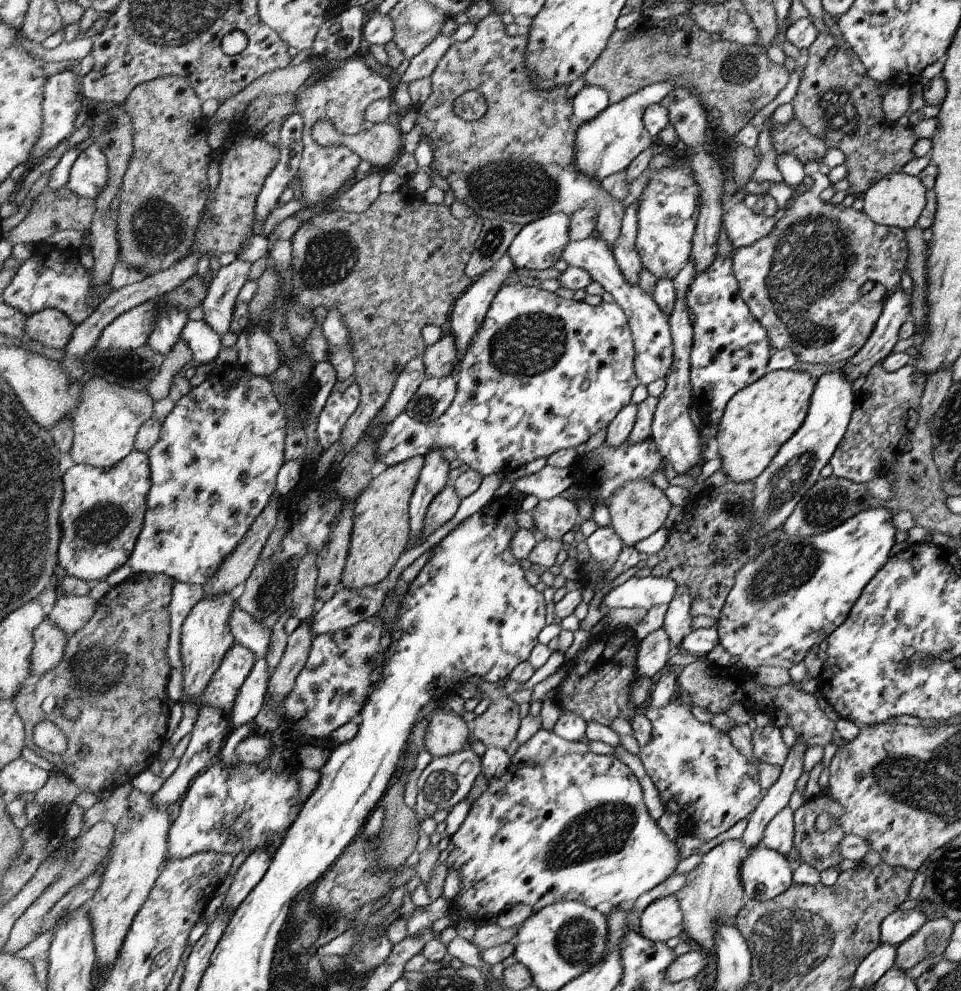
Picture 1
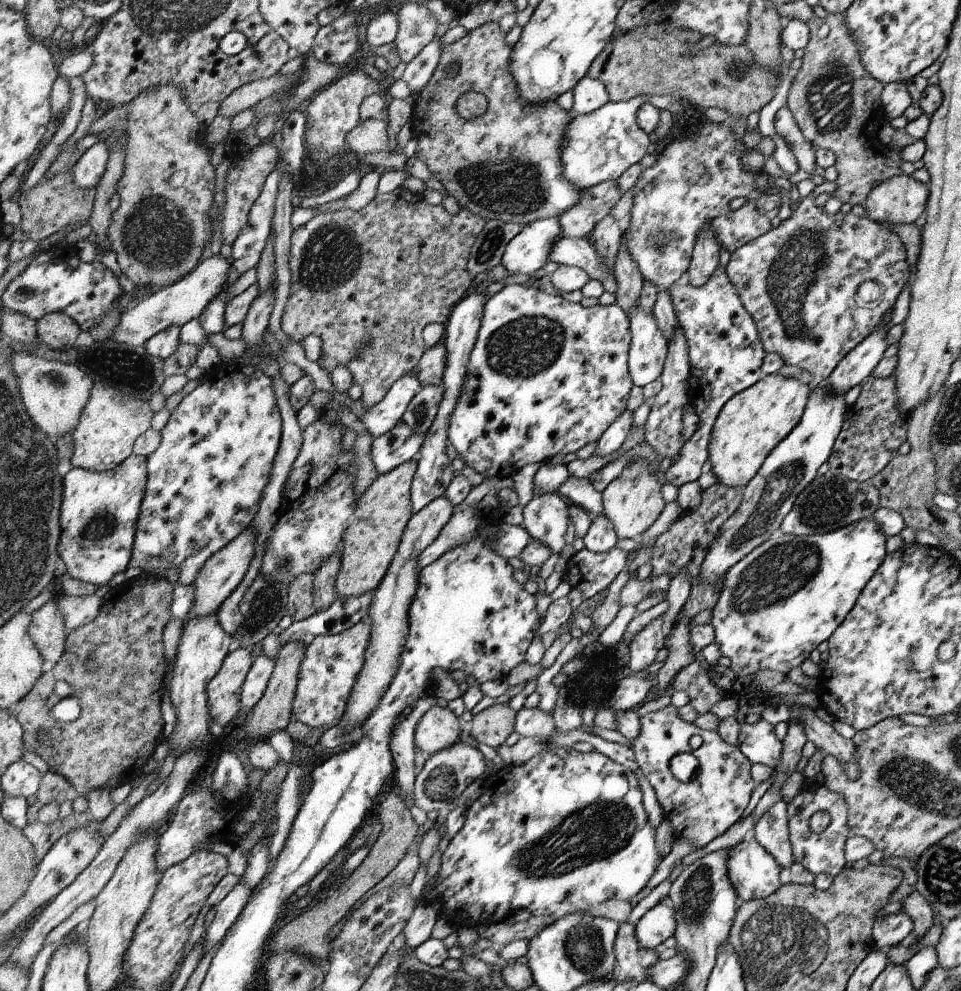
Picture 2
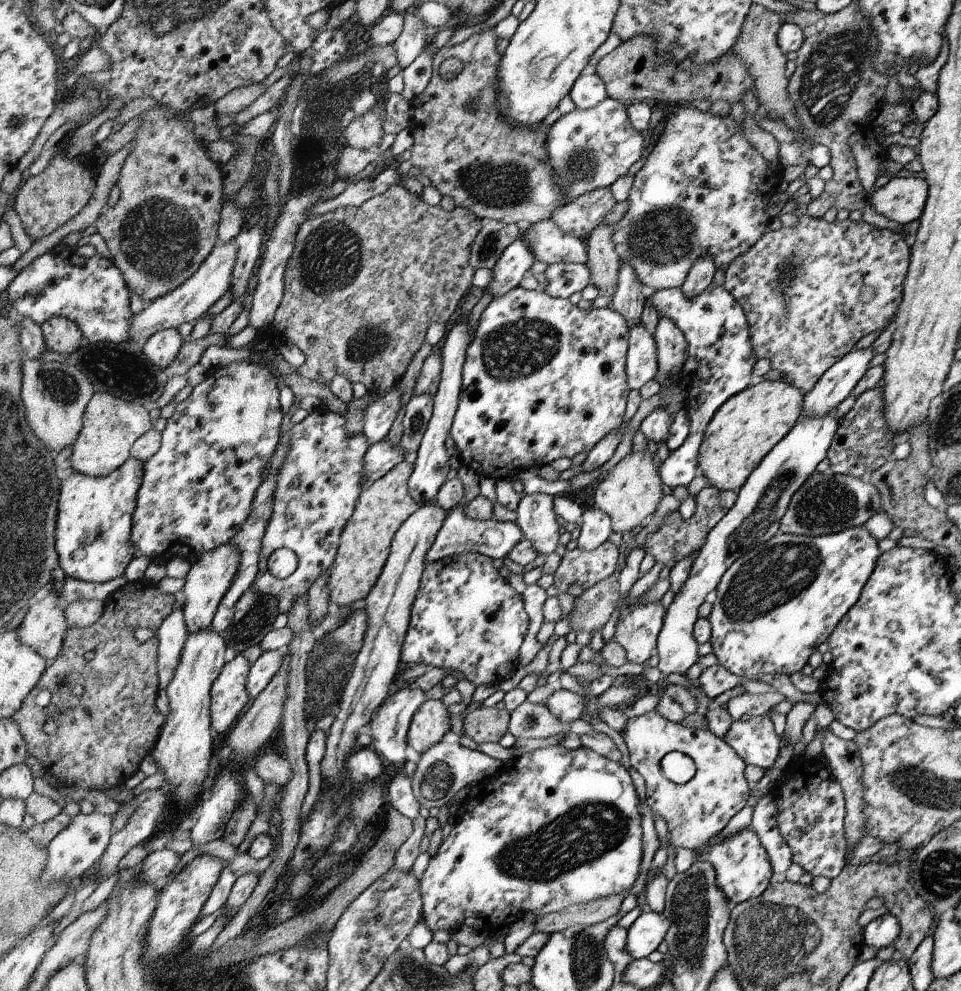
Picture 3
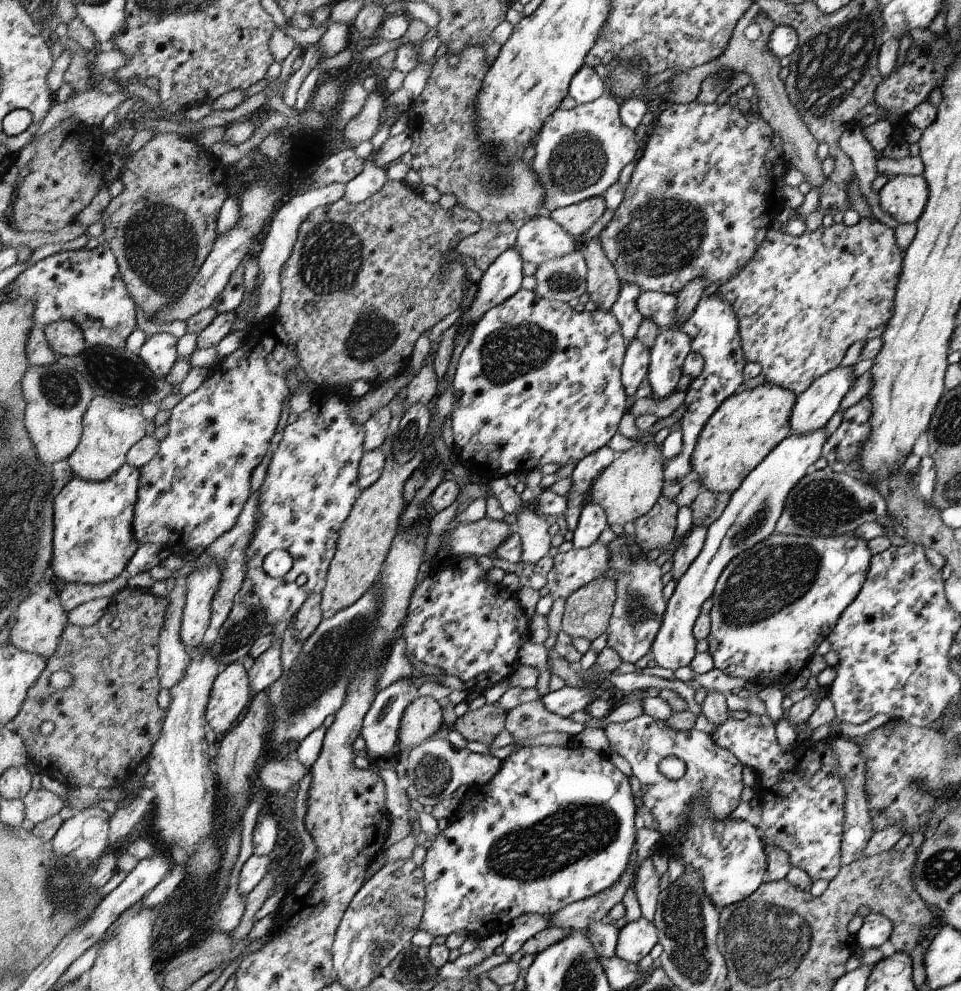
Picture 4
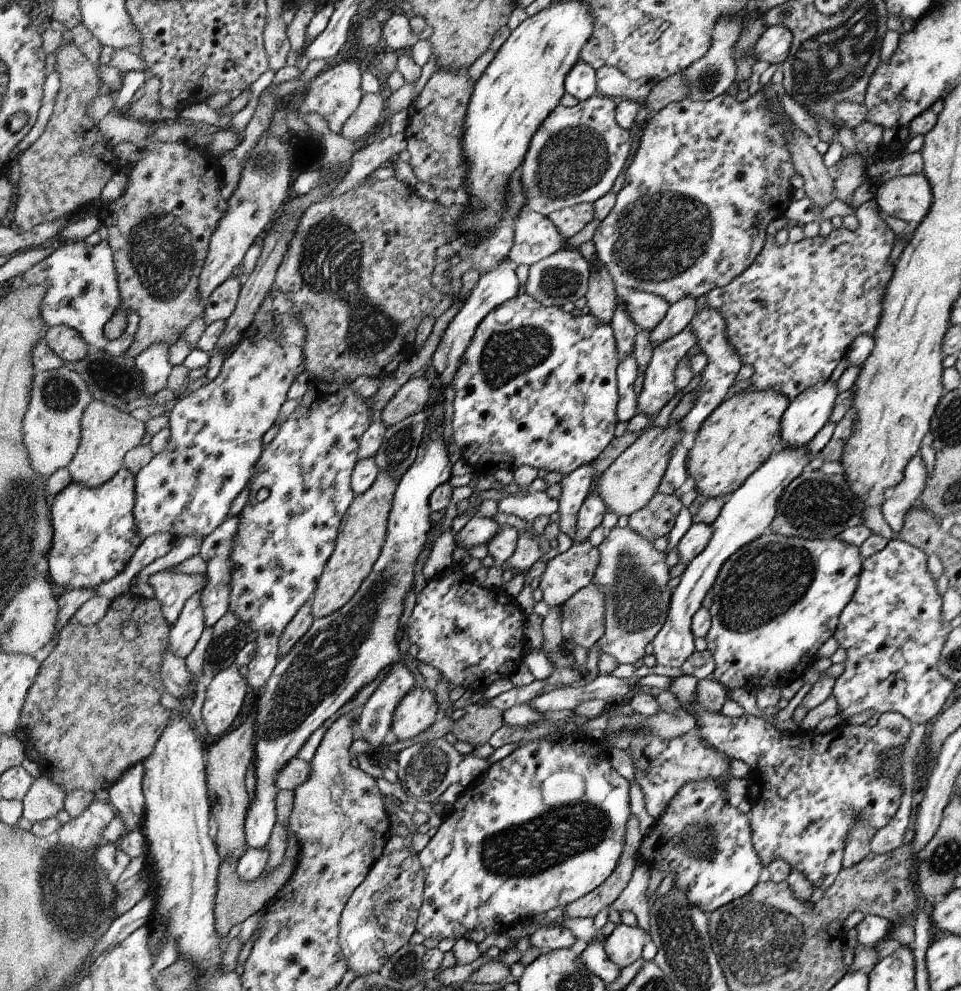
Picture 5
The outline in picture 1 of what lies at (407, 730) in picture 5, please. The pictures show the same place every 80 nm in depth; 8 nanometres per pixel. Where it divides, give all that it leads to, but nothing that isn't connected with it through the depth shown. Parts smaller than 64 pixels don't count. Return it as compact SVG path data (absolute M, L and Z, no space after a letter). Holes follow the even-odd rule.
M438 706L424 734L424 746L433 758L444 755L453 755L468 746L470 737L466 722L458 713L442 710Z

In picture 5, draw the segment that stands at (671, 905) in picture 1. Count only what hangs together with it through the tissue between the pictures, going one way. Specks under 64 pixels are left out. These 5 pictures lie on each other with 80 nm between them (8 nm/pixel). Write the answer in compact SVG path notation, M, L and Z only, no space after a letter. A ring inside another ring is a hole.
M621 922L614 926L603 947L608 960L622 969L641 957L646 938L648 942L648 932L643 932L638 925L631 927Z

